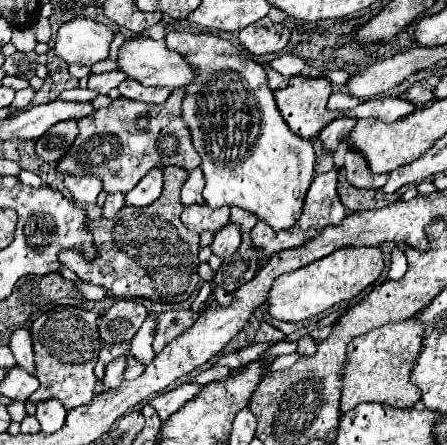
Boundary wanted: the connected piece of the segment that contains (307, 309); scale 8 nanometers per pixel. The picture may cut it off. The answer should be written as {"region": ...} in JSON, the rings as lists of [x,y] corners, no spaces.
{"region":[[[379,246],[335,250],[333,254],[321,258],[321,262],[313,262],[291,274],[275,278],[267,294],[267,314],[283,322],[299,322],[323,314],[333,304],[359,296],[367,286],[371,286],[379,278],[383,266],[385,262]]]}

